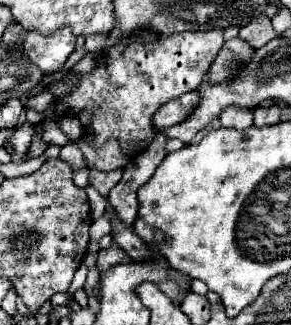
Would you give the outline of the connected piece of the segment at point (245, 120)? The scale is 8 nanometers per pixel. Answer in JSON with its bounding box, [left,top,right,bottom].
[221,106,253,130]

